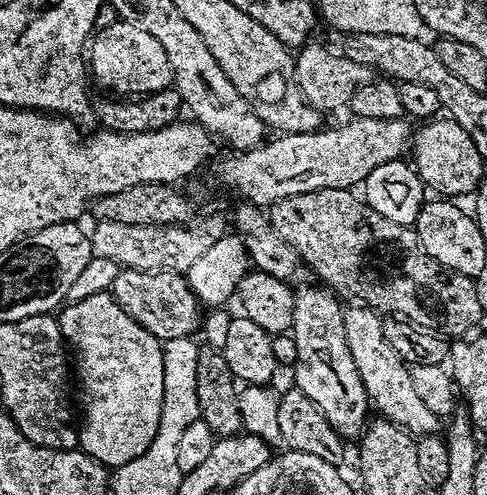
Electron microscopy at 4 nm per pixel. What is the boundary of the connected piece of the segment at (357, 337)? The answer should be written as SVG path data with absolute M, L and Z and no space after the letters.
M348 308L343 315L345 339L349 343L349 355L353 355L353 363L357 363L357 375L361 375L361 383L365 383L368 402L374 408L376 405L386 420L406 429L416 438L438 434L441 418L425 407L425 402L417 396L413 387L413 375L407 362L393 351L393 347L389 347L389 339L385 339L383 330L384 318L373 309L354 308Z

